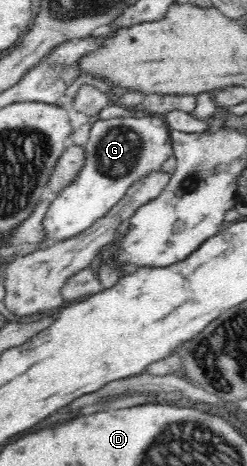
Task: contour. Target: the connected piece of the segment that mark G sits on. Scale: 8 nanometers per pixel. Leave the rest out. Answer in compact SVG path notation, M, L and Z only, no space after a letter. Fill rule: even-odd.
M116 117L96 120L90 126L88 142L83 145L83 163L79 171L66 188L51 194L54 200L50 202L43 220L48 240L51 243L61 241L86 230L108 214L108 210L112 210L114 204L118 204L122 200L131 182L147 175L148 171L160 169L162 163L173 156L171 138L168 136L167 130L168 127L160 117Z

